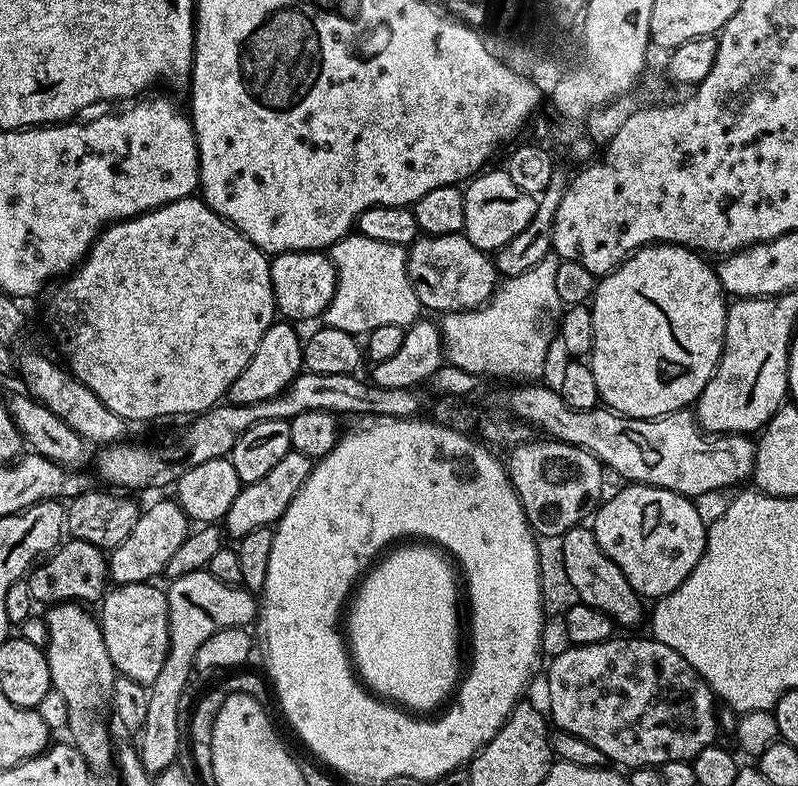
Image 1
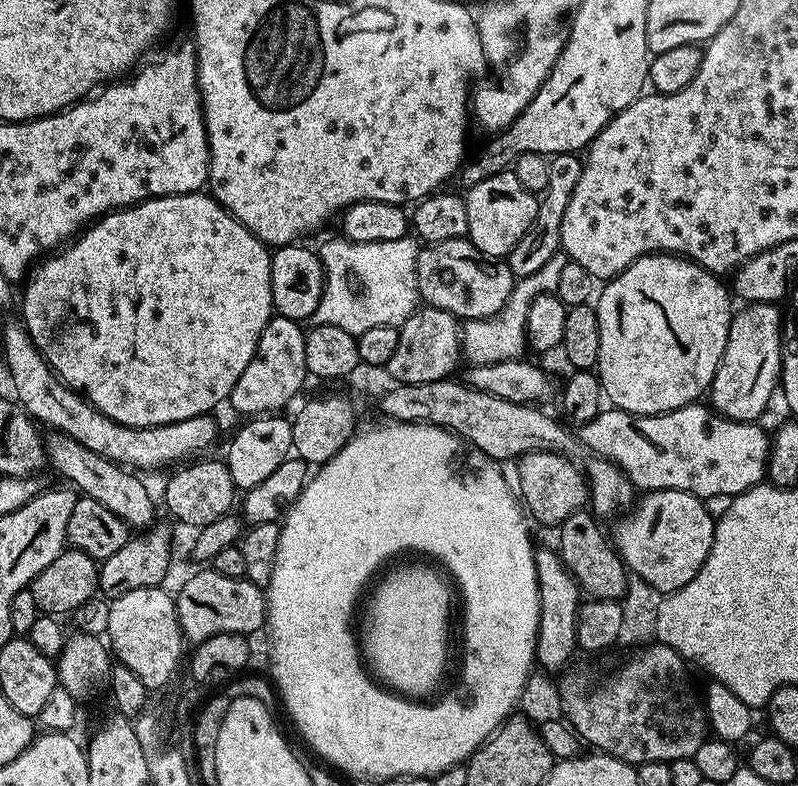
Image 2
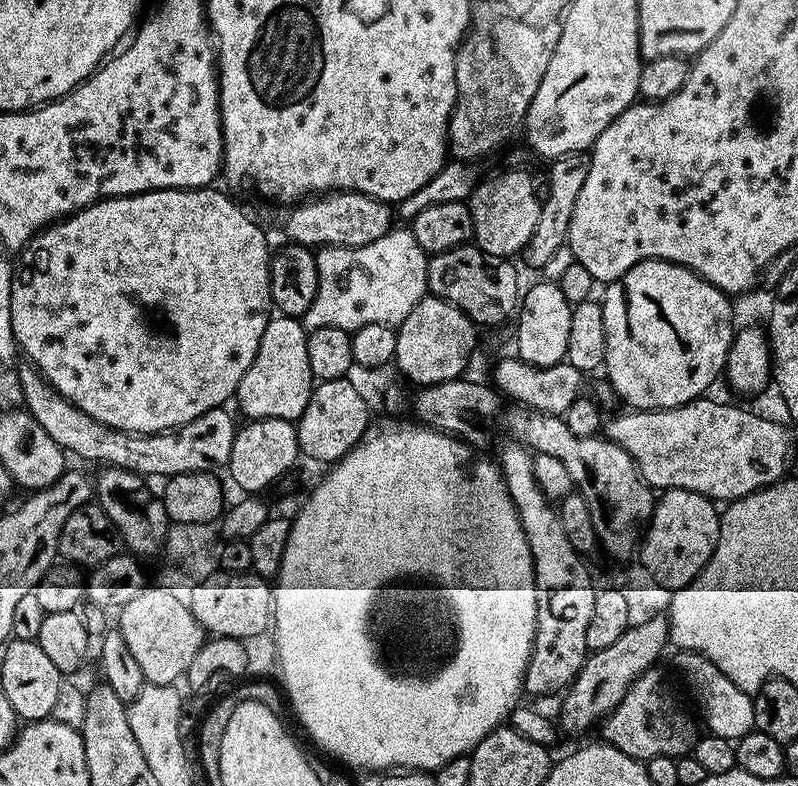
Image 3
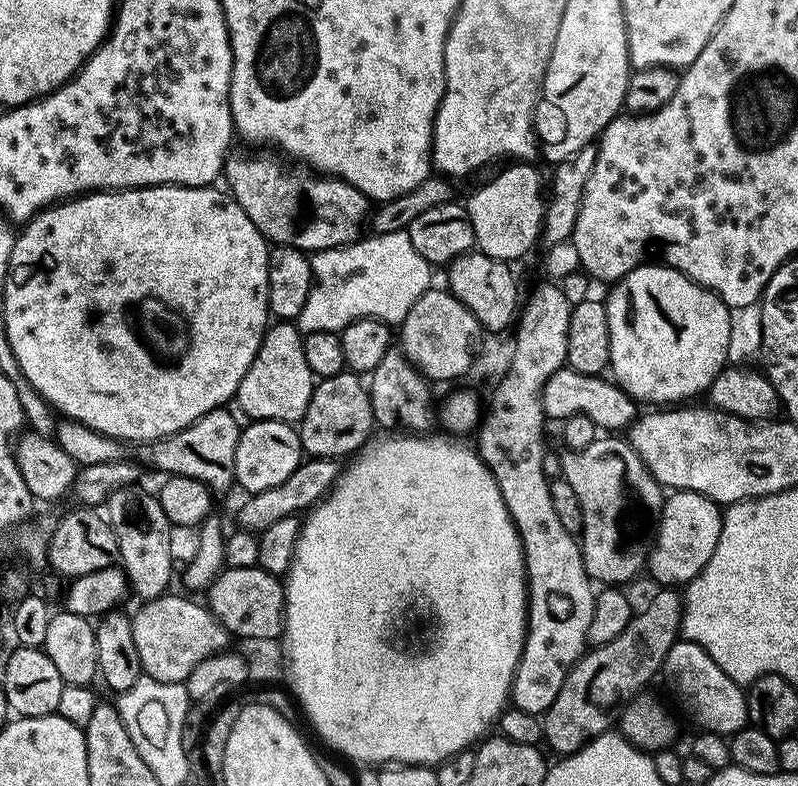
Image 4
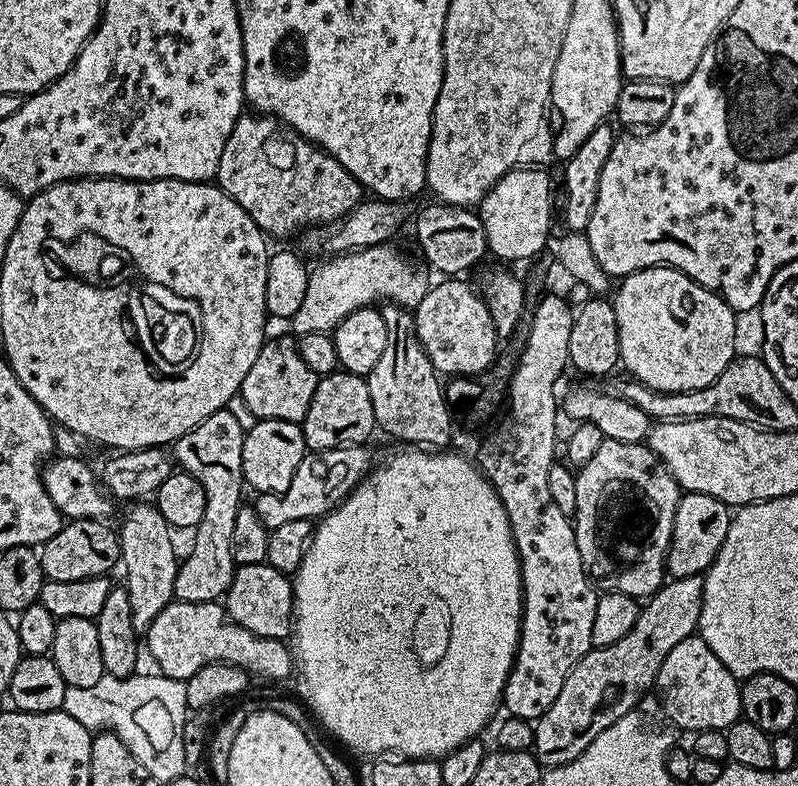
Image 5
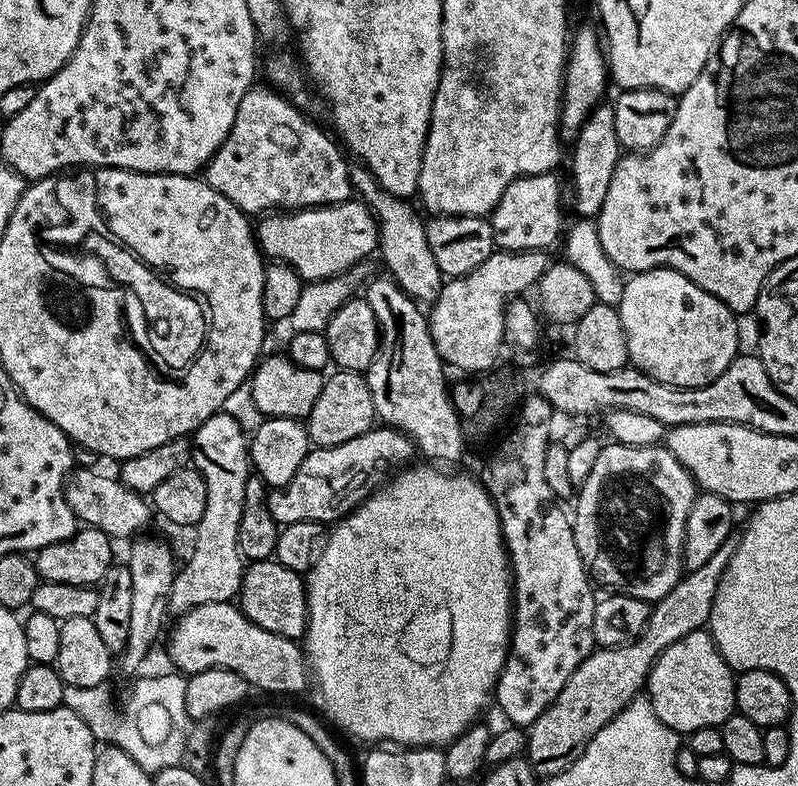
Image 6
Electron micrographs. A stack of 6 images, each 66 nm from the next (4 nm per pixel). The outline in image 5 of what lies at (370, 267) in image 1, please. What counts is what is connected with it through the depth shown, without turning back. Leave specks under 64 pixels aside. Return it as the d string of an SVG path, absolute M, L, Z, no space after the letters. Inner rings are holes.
M386 243L357 248L354 252L332 254L325 259L328 260L325 264L313 267L308 273L306 298L302 301L302 306L298 306L298 314L291 318L291 331L297 337L319 332L331 334L336 331L342 318L346 318L354 310L379 305L383 300L398 304L401 308L416 309L418 302L426 298L430 280L398 249L392 247L396 246Z

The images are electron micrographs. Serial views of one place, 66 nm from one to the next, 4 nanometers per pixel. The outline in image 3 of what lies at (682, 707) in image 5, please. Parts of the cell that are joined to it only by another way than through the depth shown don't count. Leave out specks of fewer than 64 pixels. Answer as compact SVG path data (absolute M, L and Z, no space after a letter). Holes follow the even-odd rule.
M695 650L696 652L680 652L676 656L676 668L678 671L680 671L680 676L682 679L685 680L686 683L689 684L690 687L692 687L692 692L694 695L696 695L696 704L698 707L700 707L700 716L699 719L702 721L704 719L704 724L709 733L711 735L717 736L718 738L726 738L727 740L731 740L733 742L737 740L741 740L743 736L746 734L750 734L756 726L756 723L754 722L754 699L745 689L739 688L738 686L734 686L734 682L730 682L730 678L726 678L726 674L722 674L722 670L718 670L718 666L714 666L714 662L710 662L708 659L705 658L703 651Z

